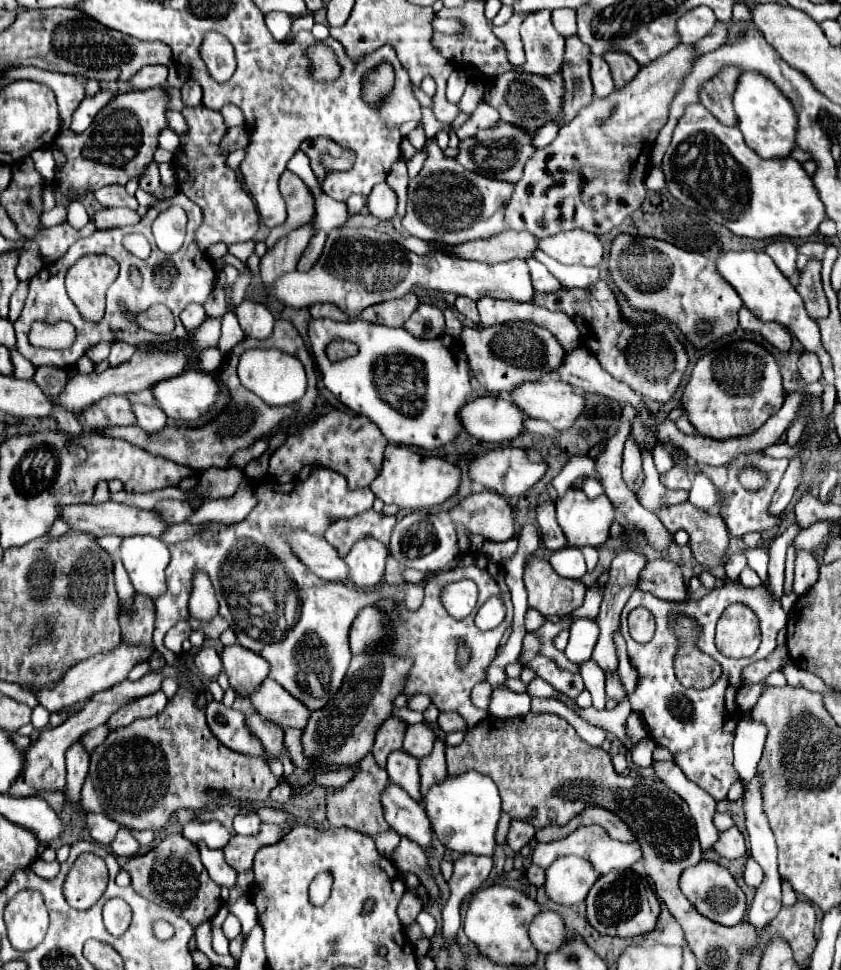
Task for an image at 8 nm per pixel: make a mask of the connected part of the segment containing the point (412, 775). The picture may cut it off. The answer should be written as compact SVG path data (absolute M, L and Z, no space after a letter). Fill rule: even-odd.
M396 751L388 757L386 765L390 781L398 783L414 801L422 803L420 797L420 773L418 773L418 759L408 755L406 751Z

